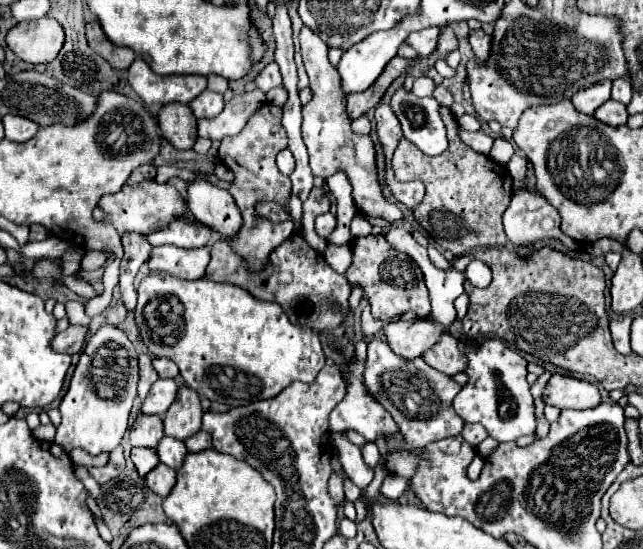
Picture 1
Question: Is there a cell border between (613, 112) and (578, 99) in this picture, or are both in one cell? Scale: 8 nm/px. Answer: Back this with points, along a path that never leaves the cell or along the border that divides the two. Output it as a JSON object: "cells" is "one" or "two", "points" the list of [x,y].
{"cells":"two","points":[[593,116],[594,111],[596,111],[598,107],[601,107],[604,103],[606,103],[606,101],[608,101],[608,99],[611,98]]}

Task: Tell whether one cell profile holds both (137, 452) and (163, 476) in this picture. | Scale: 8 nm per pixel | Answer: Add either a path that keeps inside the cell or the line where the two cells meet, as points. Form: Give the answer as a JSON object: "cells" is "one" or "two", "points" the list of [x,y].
{"cells":"two","points":[[144,478],[161,462]]}

